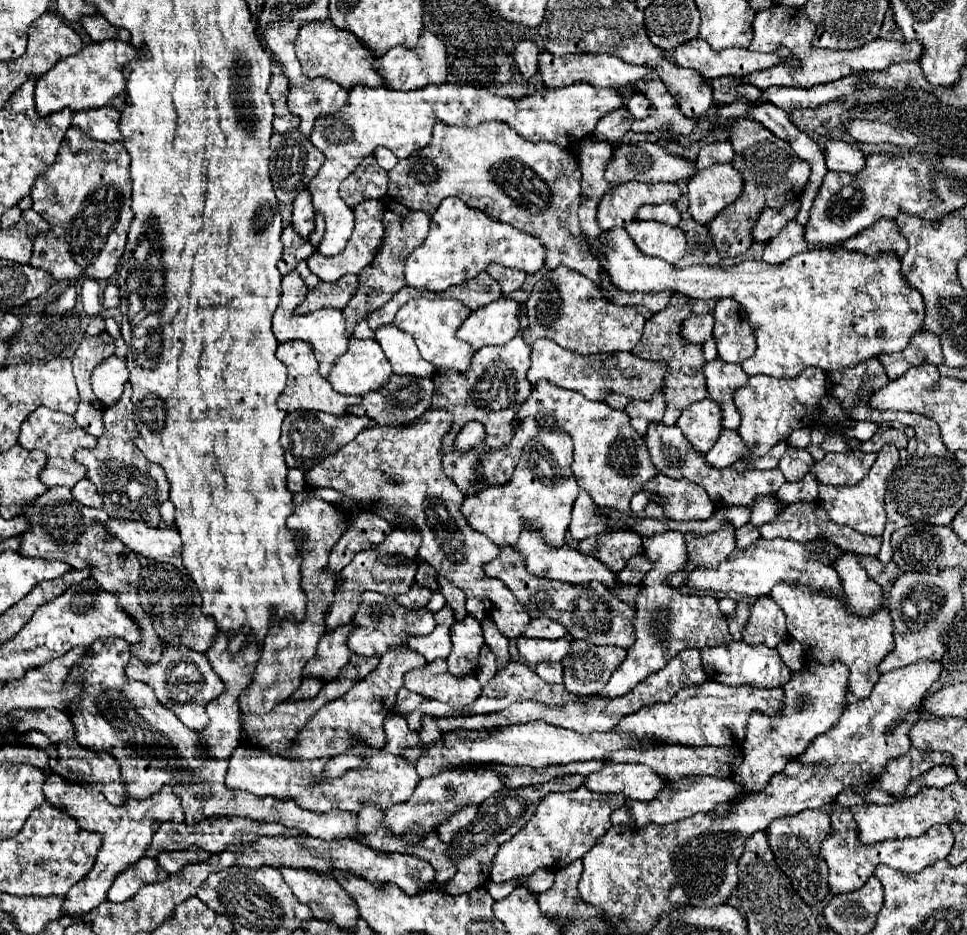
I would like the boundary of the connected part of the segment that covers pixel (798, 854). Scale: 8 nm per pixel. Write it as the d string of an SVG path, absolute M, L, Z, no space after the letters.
M831 805L775 819L767 829L769 847L777 859L777 865L789 877L791 885L803 897L803 901L815 911L821 909L831 899L831 893L827 887L827 865L819 853L819 843L829 833L831 825L829 825L829 813L821 809L831 809Z

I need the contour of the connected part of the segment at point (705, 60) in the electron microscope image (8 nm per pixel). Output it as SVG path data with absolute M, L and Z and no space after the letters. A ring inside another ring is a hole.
M695 37L695 43L683 43L679 47L675 47L671 53L665 53L665 59L673 61L675 65L679 67L689 67L689 69L695 69L697 73L701 73L703 77L707 79L717 79L717 77L745 77L753 71L761 71L761 69L767 69L767 67L773 67L773 65L797 65L795 59L787 59L787 61L781 61L777 57L777 53L755 53L755 51L749 51L749 49L725 49L725 51L713 51L709 47L709 43L705 43L701 37Z

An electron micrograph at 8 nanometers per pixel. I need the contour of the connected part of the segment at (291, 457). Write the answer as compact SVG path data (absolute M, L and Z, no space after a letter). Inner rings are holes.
M293 411L285 417L283 429L281 429L281 445L285 449L285 463L287 467L309 471L319 461L327 459L329 455L339 451L345 443L349 443L353 437L357 437L357 433L363 431L365 427L367 427L367 419L357 415L335 417L335 415L319 413L319 411Z

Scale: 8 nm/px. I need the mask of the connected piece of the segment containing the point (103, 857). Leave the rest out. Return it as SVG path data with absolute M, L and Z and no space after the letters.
M51 775L45 781L43 793L49 803L65 809L73 819L77 819L81 829L99 831L103 835L103 845L99 849L93 871L89 871L89 875L85 875L81 883L75 883L71 887L69 895L65 897L63 915L81 915L95 909L99 903L103 903L107 899L107 891L113 883L113 877L145 855L145 849L149 847L155 833L153 831L155 823L183 821L183 809L181 809L179 797L175 797L173 793L173 787L163 787L161 791L157 791L157 795L151 795L149 799L129 799L121 807L115 807L105 799L103 793L93 791L91 787L81 787L77 783L61 779L59 775Z

